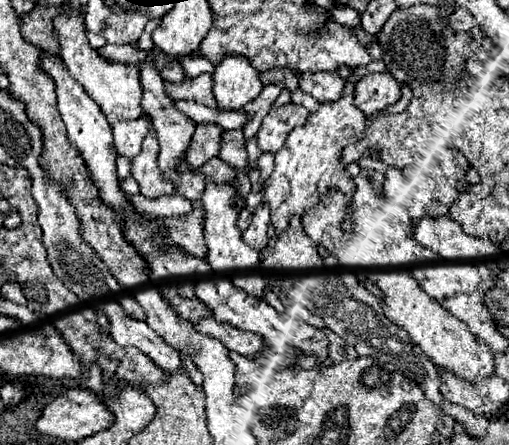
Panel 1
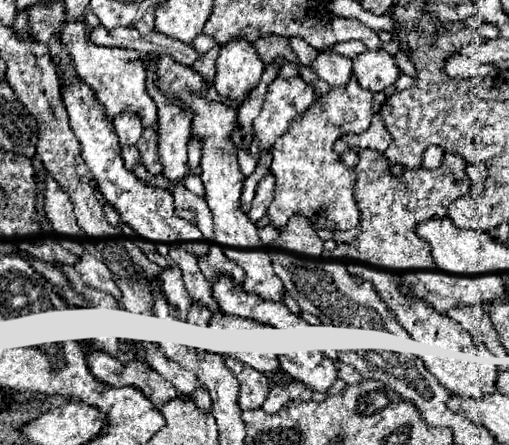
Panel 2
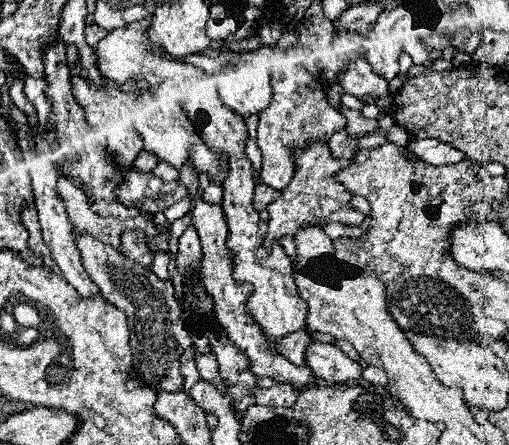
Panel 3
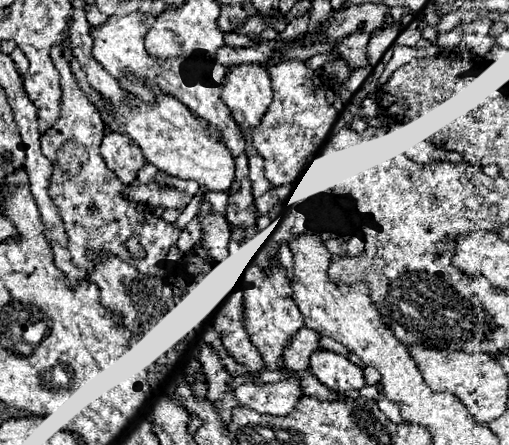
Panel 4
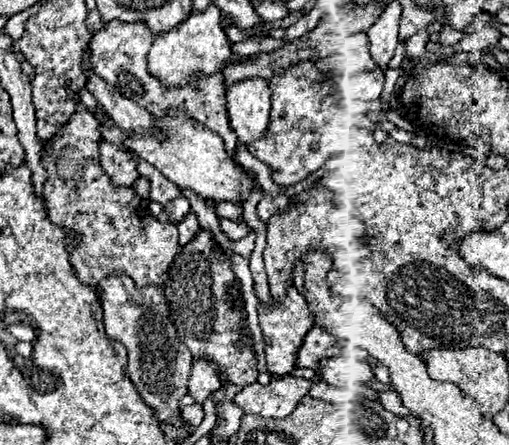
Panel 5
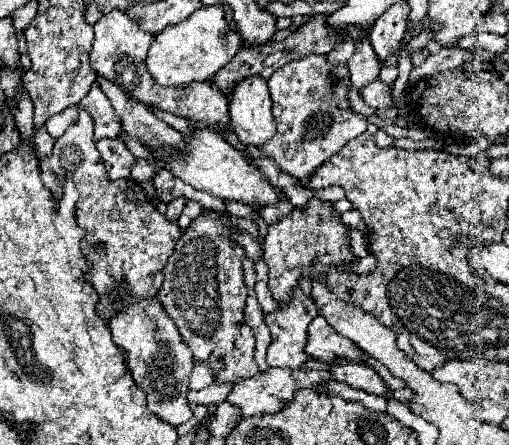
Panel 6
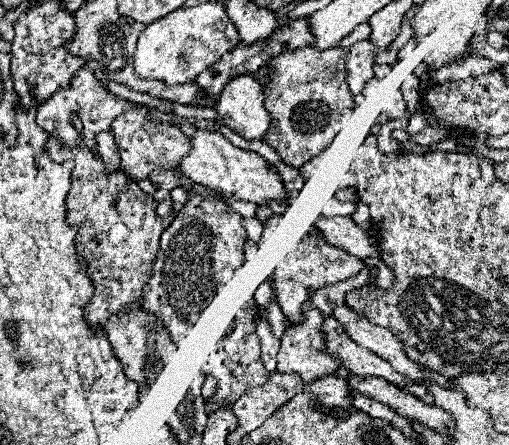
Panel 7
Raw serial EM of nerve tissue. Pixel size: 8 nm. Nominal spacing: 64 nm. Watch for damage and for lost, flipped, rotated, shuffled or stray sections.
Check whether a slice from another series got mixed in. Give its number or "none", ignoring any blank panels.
none

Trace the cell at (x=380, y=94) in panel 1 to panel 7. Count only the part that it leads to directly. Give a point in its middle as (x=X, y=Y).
(x=385, y=25)

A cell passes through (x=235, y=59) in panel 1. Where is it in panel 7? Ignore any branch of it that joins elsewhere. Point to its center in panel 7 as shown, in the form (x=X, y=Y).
(x=241, y=106)

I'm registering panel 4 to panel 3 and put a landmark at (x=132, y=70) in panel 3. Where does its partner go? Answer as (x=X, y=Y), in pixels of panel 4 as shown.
(x=136, y=63)

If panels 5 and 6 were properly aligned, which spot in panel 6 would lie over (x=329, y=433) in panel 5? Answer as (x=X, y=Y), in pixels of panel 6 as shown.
(x=327, y=428)

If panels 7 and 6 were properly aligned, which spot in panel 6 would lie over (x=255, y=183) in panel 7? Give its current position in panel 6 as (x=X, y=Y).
(x=265, y=191)

